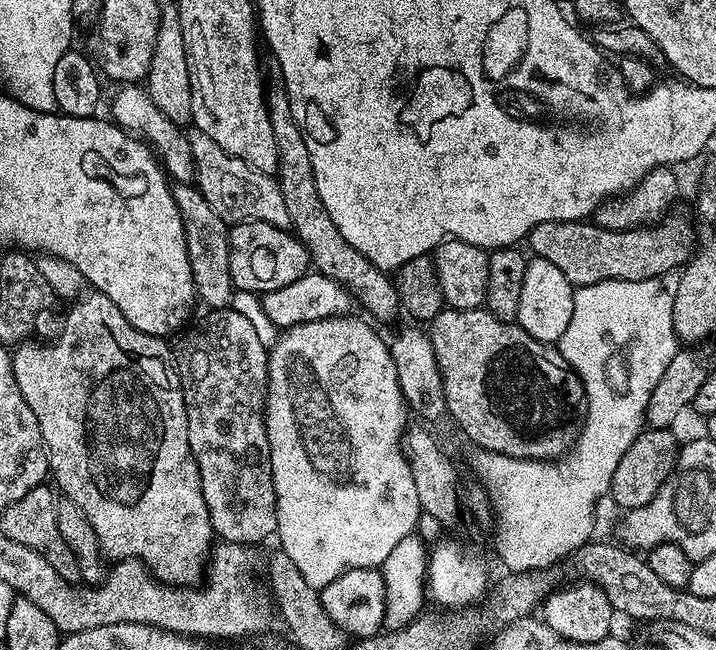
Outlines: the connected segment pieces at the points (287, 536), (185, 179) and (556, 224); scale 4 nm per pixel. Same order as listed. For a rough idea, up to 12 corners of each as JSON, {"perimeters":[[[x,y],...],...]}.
{"perimeters":[[[283,329],[278,548],[317,589],[422,520],[391,347]],[[121,87],[111,119],[147,142],[175,183],[196,167],[185,129],[147,87]],[[668,214],[610,230],[588,220],[529,230],[532,256],[576,288],[676,272],[698,228]]]}

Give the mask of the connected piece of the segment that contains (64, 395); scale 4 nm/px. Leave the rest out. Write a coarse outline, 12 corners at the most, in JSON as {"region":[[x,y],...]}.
{"region":[[98,291],[12,352],[109,561],[209,563],[167,339]]}

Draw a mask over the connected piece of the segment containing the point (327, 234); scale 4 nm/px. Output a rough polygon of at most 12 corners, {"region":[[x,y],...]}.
{"region":[[283,83],[266,95],[282,190],[311,267],[373,321],[401,306],[393,277],[342,238],[318,194]]}

